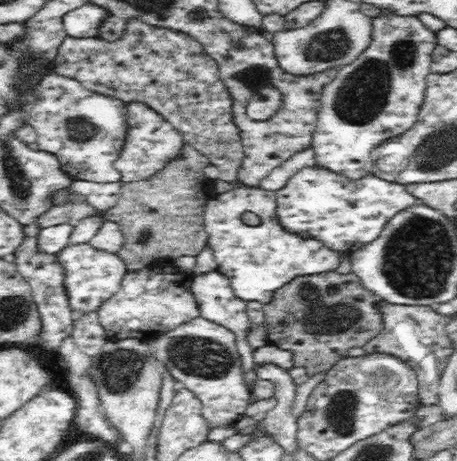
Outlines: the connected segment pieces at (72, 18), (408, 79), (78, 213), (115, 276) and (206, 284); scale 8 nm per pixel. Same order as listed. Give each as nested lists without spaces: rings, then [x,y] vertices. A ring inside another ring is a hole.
[[[90,3],[72,9],[62,16],[63,27],[68,36],[96,37],[98,24],[104,18],[104,9]]]
[[[391,8],[380,9],[383,15],[371,18],[372,36],[368,49],[351,64],[338,68],[336,78],[323,86],[313,136],[315,166],[352,179],[371,173],[371,152],[376,145],[406,132],[416,124],[424,104],[426,76],[430,73],[432,52],[437,45],[436,33],[426,28],[417,16],[400,15]]]
[[[83,201],[73,205],[50,206],[48,210],[34,216],[34,225],[39,229],[58,225],[76,226],[79,220],[93,214],[97,214],[95,208]]]
[[[89,243],[64,246],[54,255],[54,263],[58,263],[64,273],[64,294],[68,297],[70,311],[77,318],[96,312],[105,300],[116,294],[127,273],[124,261],[118,255],[94,248]]]
[[[217,270],[196,275],[192,290],[196,295],[201,316],[206,320],[211,320],[224,328],[228,328],[228,330],[234,333],[237,340],[238,352],[241,356],[241,367],[245,378],[244,383],[246,383],[246,389],[248,389],[249,393],[249,406],[256,404],[256,402],[258,402],[258,398],[256,398],[255,384],[260,380],[260,378],[257,373],[258,365],[254,363],[253,357],[256,348],[252,347],[249,343],[252,320],[250,320],[247,313],[246,300],[242,300],[239,296],[236,296],[230,278]]]

